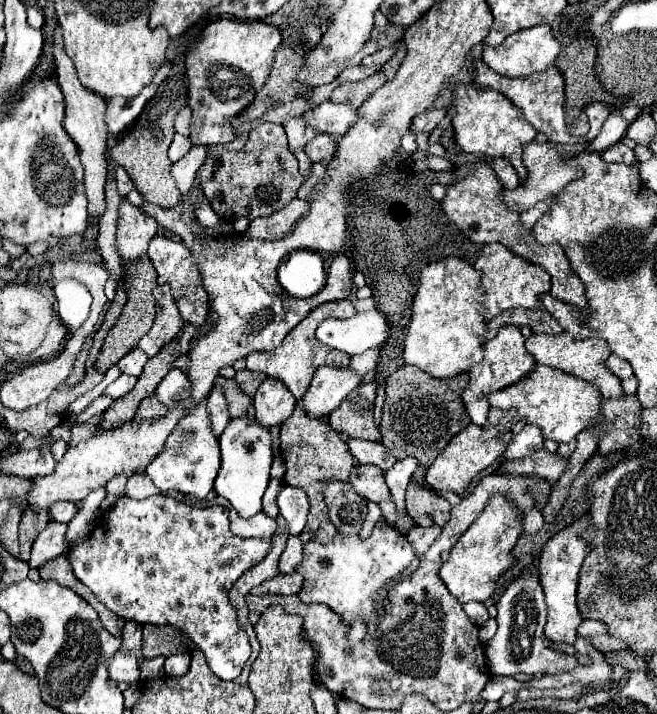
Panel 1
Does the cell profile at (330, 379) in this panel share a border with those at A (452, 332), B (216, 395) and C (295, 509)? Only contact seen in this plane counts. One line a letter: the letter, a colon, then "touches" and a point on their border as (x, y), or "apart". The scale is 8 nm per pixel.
A: apart
B: apart
C: apart

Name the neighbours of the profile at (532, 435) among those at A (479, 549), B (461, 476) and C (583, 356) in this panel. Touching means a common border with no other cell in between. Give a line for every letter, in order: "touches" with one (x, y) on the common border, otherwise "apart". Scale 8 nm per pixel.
A: apart
B: touches (510, 441)
C: apart

